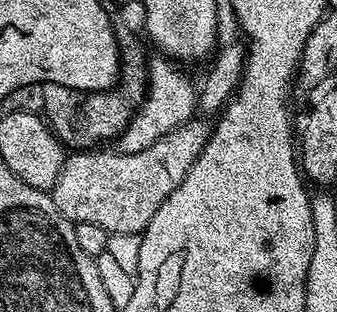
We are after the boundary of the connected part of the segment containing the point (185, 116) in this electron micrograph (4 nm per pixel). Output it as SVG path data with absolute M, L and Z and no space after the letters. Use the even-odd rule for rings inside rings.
M159 54L154 55L148 61L148 84L145 98L134 111L128 126L115 140L116 151L147 150L147 146L151 146L159 138L163 138L163 134L171 134L171 130L175 130L180 124L186 124L189 120L194 119L195 113L198 111L198 89L180 70L182 71L174 61Z

